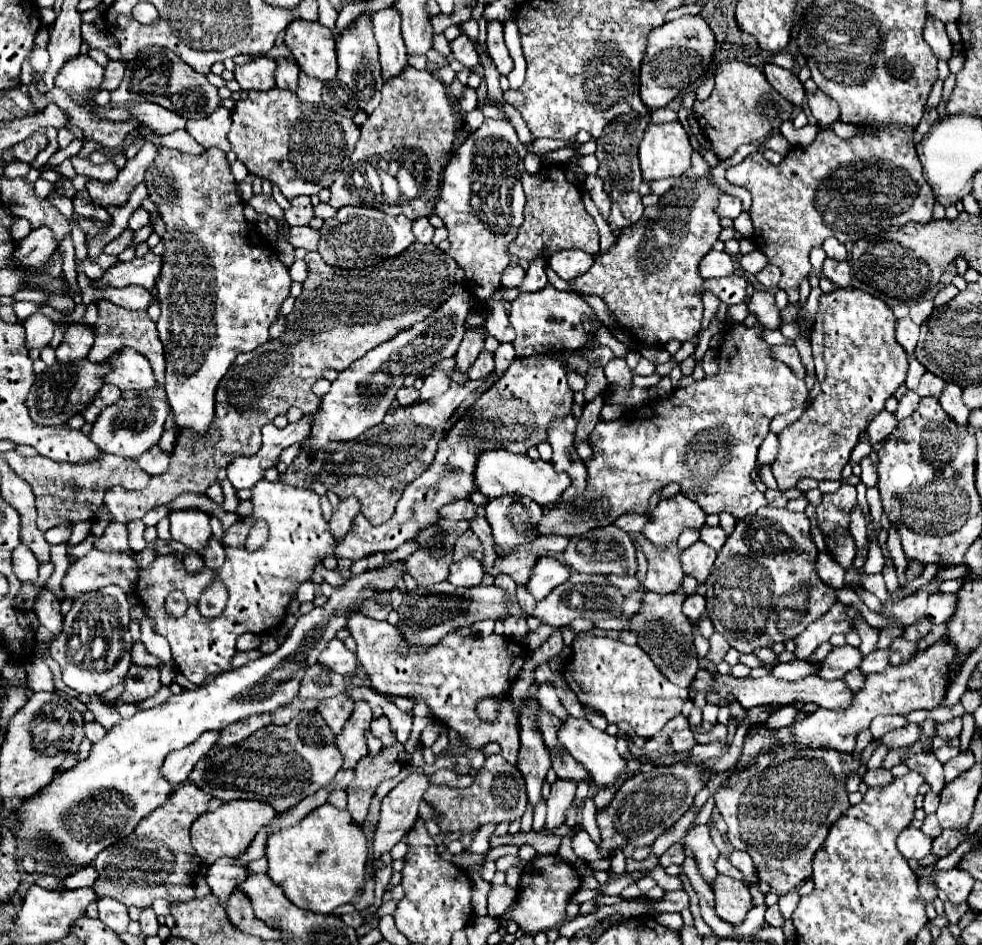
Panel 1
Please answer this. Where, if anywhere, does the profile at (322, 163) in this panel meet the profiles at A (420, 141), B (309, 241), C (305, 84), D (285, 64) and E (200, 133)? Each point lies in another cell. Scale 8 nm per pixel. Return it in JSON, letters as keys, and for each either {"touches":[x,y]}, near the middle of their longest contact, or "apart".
{"A":{"touches":[348,159]},"B":"apart","C":{"touches":[306,101]},"D":{"touches":[285,88]},"E":{"touches":[229,130]}}

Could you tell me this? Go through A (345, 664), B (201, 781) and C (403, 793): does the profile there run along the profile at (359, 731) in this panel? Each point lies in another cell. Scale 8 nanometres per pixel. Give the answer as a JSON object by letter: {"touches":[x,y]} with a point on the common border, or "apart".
{"A":"apart","B":{"touches":[339,751]},"C":"apart"}

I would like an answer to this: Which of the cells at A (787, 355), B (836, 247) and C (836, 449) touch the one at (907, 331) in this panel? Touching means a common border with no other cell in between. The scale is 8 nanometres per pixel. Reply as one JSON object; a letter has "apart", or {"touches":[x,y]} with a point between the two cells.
{"A":"apart","B":"apart","C":{"touches":[898,342]}}

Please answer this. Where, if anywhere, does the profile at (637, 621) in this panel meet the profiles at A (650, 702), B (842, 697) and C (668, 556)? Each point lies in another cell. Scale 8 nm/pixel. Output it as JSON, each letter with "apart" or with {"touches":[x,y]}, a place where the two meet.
{"A":{"touches":[656,666]},"B":{"touches":[693,677]},"C":{"touches":[662,593]}}

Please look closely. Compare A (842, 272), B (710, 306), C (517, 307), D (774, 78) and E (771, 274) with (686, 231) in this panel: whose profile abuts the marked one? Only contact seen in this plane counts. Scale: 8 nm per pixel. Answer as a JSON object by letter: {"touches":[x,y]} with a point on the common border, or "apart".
{"A":"apart","B":{"touches":[703,311]},"C":{"touches":[561,289]},"D":"apart","E":"apart"}

